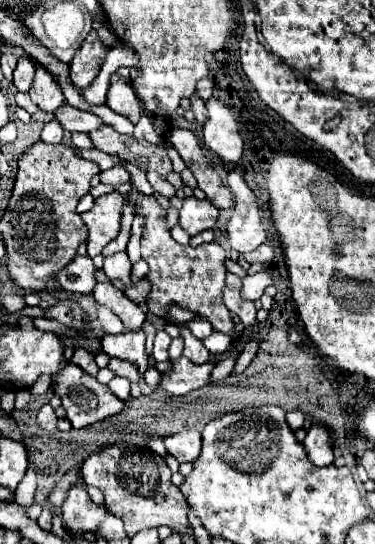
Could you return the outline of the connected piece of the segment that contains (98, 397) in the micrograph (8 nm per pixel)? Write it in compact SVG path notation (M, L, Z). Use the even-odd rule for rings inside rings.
M67 363L55 377L53 377L53 393L61 397L63 401L63 407L67 411L67 419L71 421L73 429L83 429L83 427L89 427L105 417L111 417L119 411L123 411L125 407L125 401L117 399L107 385L99 383L97 379L93 379L91 375L87 375L81 367L73 365L73 363Z

